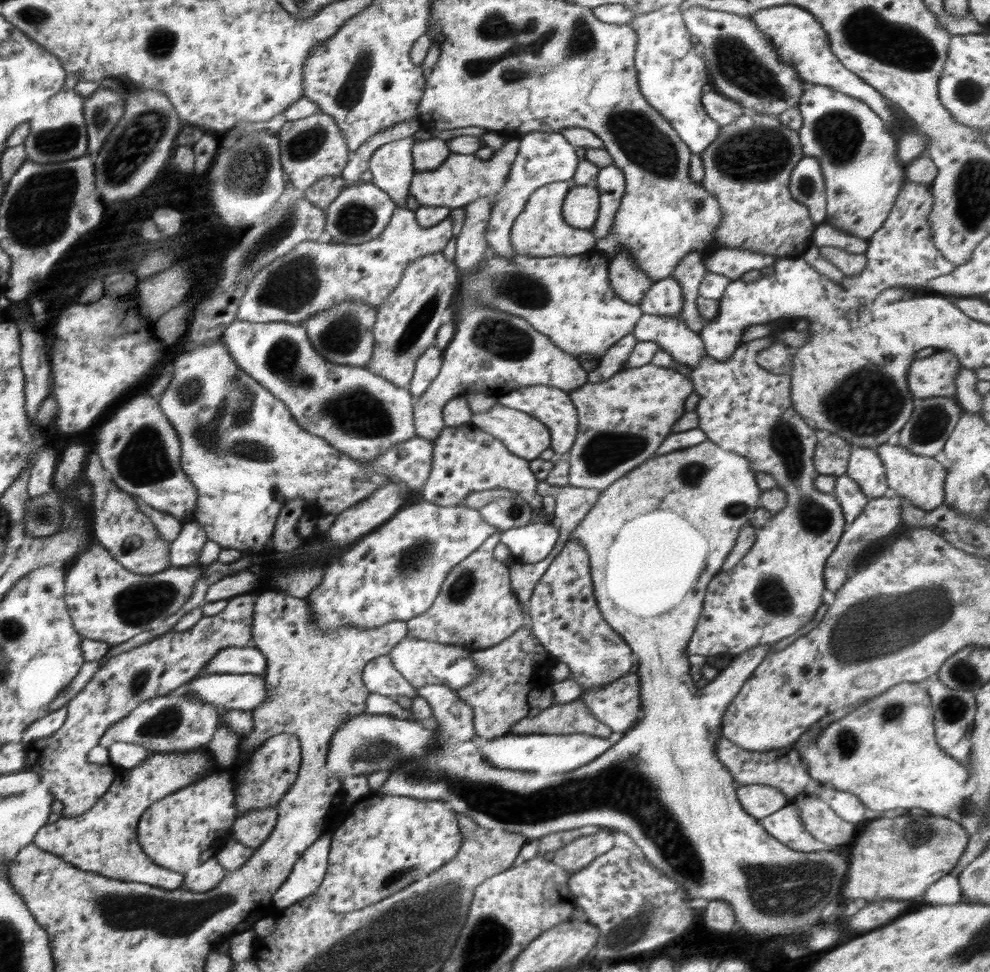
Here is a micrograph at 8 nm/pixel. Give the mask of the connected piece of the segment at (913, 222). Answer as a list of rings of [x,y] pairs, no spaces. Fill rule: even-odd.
[[[906,180],[900,187],[899,195],[884,224],[869,238],[864,270],[856,277],[845,278],[841,285],[852,290],[856,296],[872,300],[883,290],[896,286],[911,288],[919,294],[927,293],[928,281],[950,274],[957,266],[940,254],[932,238],[928,217],[933,203],[930,184]]]

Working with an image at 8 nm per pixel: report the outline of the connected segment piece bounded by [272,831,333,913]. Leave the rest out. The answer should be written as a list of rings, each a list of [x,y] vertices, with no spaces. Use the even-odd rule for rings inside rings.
[[[333,832],[318,837],[294,863],[292,872],[272,897],[277,913],[312,894],[323,881]]]

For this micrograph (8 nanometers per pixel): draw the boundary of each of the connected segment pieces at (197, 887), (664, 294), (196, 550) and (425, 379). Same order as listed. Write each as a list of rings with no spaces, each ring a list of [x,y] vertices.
[[[215,856],[210,857],[204,864],[191,868],[184,874],[180,888],[194,892],[212,890],[226,876],[226,870],[218,864]]]
[[[670,277],[654,283],[638,305],[644,314],[680,317],[683,307],[680,283]]]
[[[195,521],[184,523],[178,536],[170,544],[168,564],[170,567],[189,567],[200,557],[208,537]]]
[[[431,344],[418,358],[408,389],[414,398],[422,396],[439,375],[443,351]]]

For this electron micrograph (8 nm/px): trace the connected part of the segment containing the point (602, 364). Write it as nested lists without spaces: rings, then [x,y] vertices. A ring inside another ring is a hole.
[[[628,334],[621,338],[608,352],[601,358],[598,366],[587,373],[588,383],[604,382],[612,378],[617,372],[622,370],[621,366],[630,356],[632,349],[638,341],[633,334]]]

